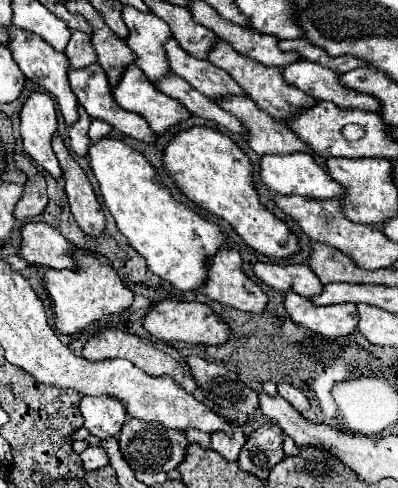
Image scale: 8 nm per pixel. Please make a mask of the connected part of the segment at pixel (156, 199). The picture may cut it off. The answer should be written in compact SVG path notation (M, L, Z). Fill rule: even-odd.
M102 138L90 144L88 166L100 184L100 194L118 230L146 260L148 268L178 290L200 288L206 280L208 262L222 248L220 226L176 202L166 186L156 180L150 162L122 140Z

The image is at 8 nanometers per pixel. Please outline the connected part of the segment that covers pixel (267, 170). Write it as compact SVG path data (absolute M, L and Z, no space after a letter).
M292 152L292 154L266 154L260 158L260 180L262 184L276 192L276 194L298 194L298 196L306 196L306 198L336 198L344 194L344 188L340 188L340 184L336 184L326 170L316 164L316 160L308 154L308 152Z

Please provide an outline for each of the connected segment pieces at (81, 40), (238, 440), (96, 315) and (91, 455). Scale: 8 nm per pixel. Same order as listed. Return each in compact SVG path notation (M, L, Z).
M70 32L70 42L66 46L66 56L74 66L90 66L96 62L96 54L90 44L90 36L86 32Z
M230 420L232 424L232 434L226 432L212 432L212 450L216 450L218 454L222 454L226 460L238 460L238 454L246 442L246 436L242 432L242 428L238 424L234 424L234 420Z
M74 252L74 258L78 260L78 270L48 270L44 276L46 290L54 304L54 324L58 332L68 336L82 332L102 316L122 314L132 306L132 292L122 284L116 270L108 262L80 252Z
M90 446L90 448L86 448L80 454L80 458L84 460L84 468L86 470L98 470L98 468L110 464L110 458L108 458L108 454L106 454L106 450L102 446Z

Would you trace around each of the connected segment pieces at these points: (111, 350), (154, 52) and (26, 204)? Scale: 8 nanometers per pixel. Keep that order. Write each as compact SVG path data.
M106 330L98 336L94 336L92 340L88 340L88 344L84 346L84 358L90 362L98 362L98 360L110 360L110 358L126 358L132 364L136 364L138 368L142 368L146 374L150 376L170 376L174 378L180 386L184 386L186 392L194 392L196 390L196 382L190 374L190 368L186 364L186 358L180 356L178 350L174 350L172 346L156 346L152 344L148 338L138 338L134 334L126 334L120 330Z
M132 6L122 8L122 20L128 28L126 44L134 52L138 66L150 82L160 80L170 68L162 44L170 38L170 28L152 12L140 12Z
M16 154L16 166L28 176L28 182L24 186L22 198L18 200L18 204L14 208L14 216L18 220L30 220L30 218L42 214L48 204L46 180L24 154Z

